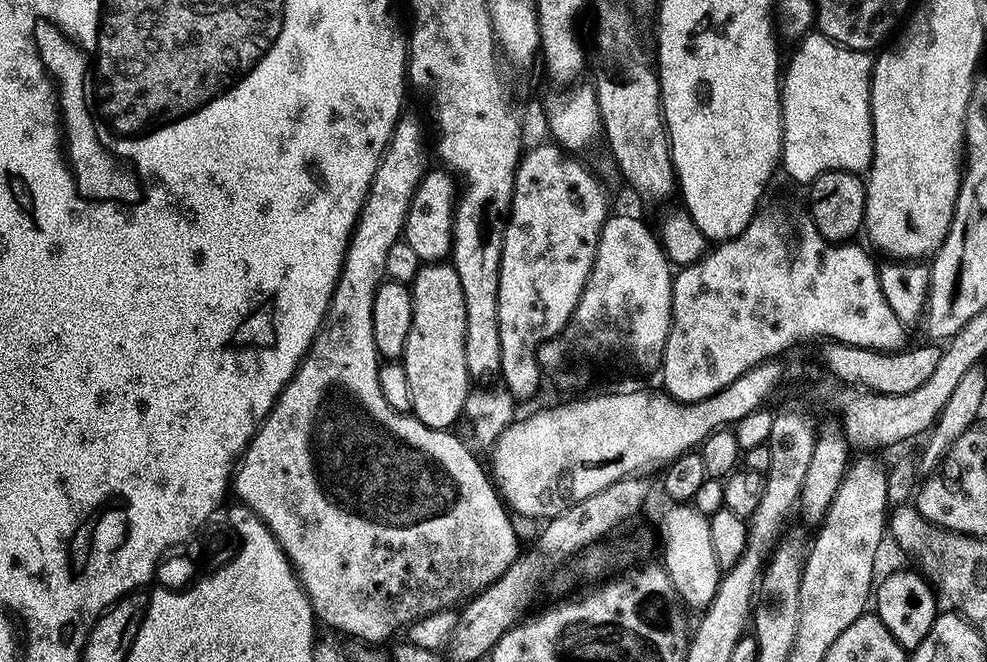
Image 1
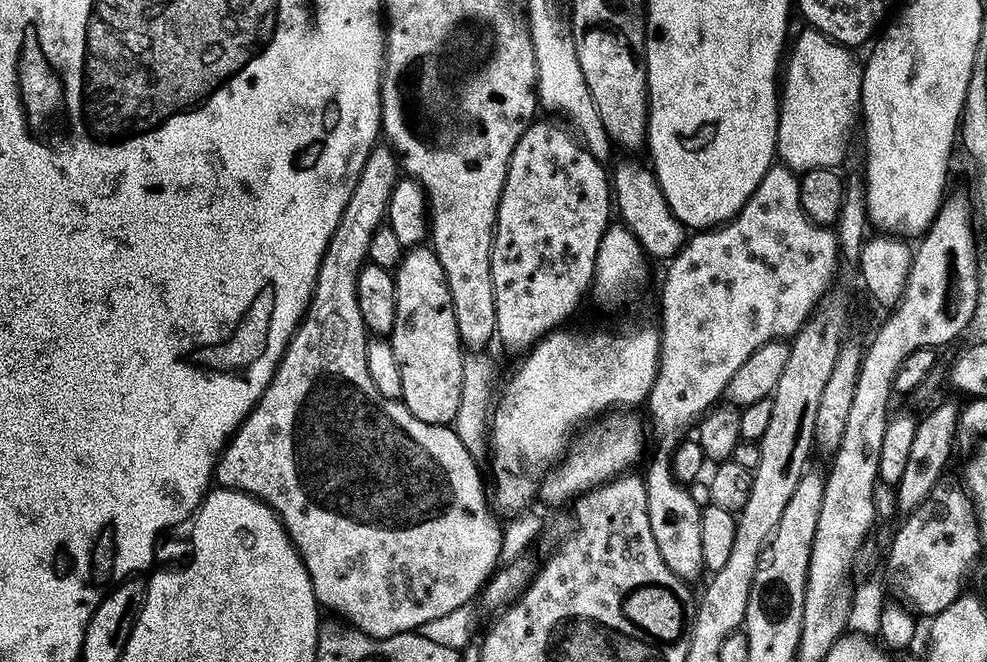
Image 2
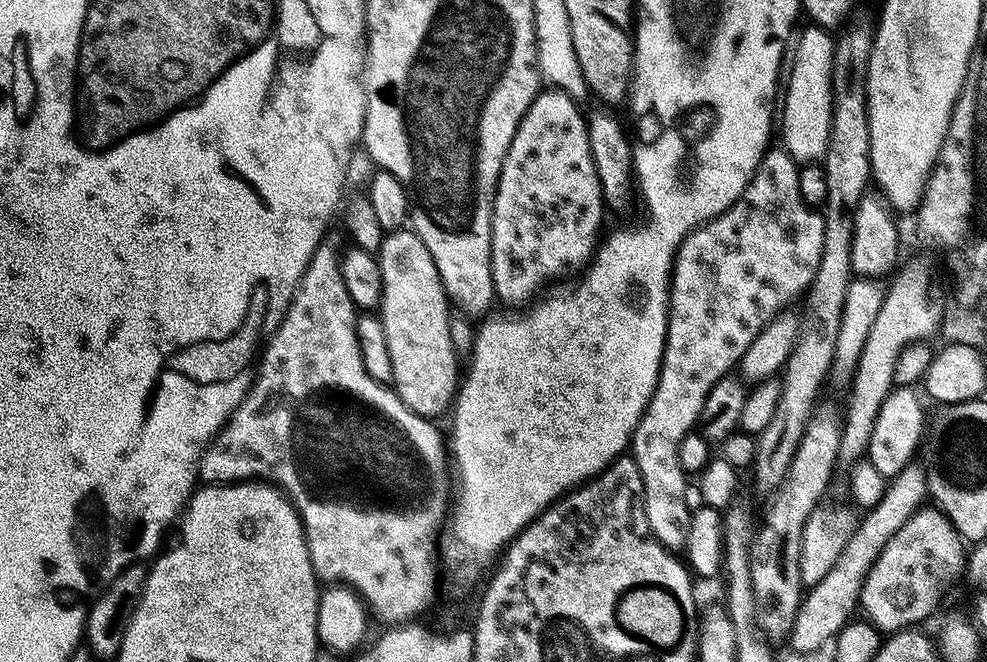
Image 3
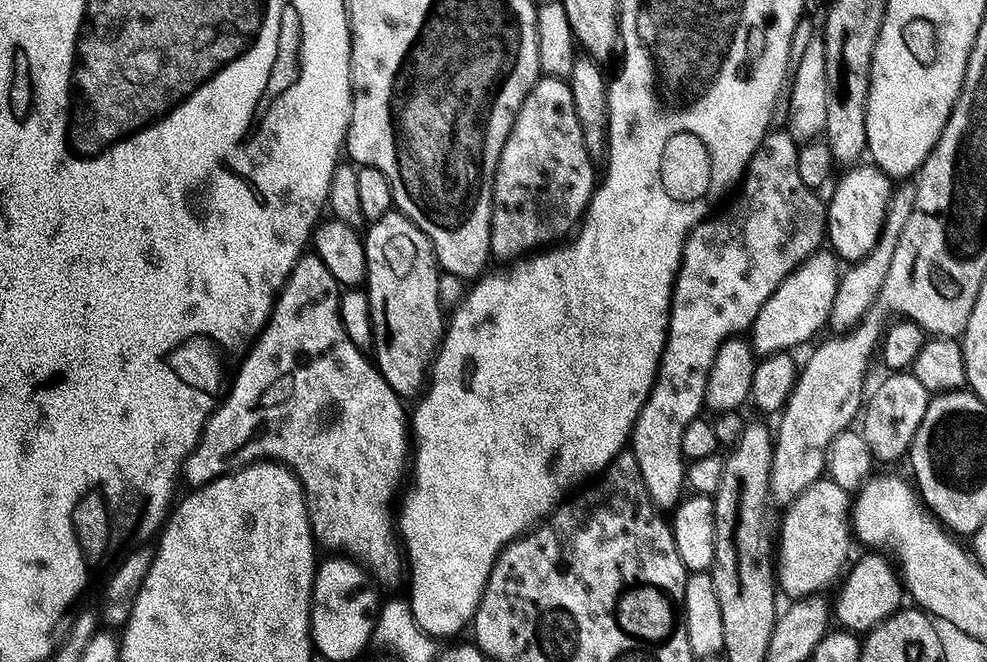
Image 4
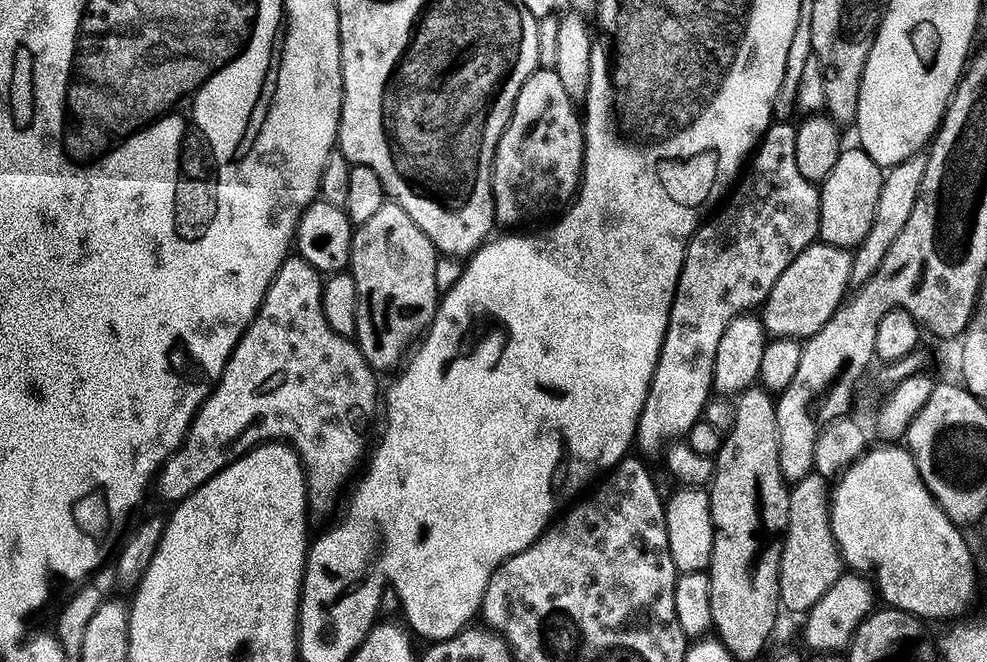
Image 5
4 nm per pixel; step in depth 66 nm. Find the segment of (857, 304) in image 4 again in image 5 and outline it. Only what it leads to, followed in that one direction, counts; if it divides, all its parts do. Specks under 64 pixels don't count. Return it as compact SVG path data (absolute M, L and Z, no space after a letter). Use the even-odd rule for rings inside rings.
M922 154L912 156L900 164L893 165L886 173L883 183L880 185L878 202L875 204L875 214L871 222L871 228L855 249L852 258L851 278L849 285L857 288L869 280L881 265L886 250L894 244L895 238L906 226L910 213L917 200L917 192L921 186L921 180L925 174L925 162L927 157Z

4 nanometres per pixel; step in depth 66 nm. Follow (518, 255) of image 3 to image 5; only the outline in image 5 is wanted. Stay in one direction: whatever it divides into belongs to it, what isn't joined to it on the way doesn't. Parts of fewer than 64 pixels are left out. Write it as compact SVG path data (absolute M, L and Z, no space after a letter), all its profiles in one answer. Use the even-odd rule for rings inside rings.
M541 67L533 72L530 78L526 78L522 90L518 90L518 98L514 102L514 110L510 114L510 122L506 126L506 130L502 130L502 138L498 138L498 146L492 159L492 201L496 211L495 223L497 225L512 224L508 226L524 226L527 225L524 224L527 220L536 220L539 216L550 215L551 212L553 214L559 213L561 209L576 199L576 193L580 190L580 175L584 172L584 125L581 113L576 113L576 108L577 105L566 94L561 79L558 78L558 74L551 67Z

